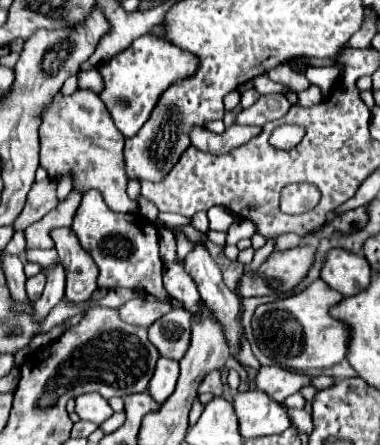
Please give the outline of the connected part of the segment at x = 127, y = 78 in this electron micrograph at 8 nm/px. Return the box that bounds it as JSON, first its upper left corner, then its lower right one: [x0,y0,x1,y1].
[99,35,199,137]

